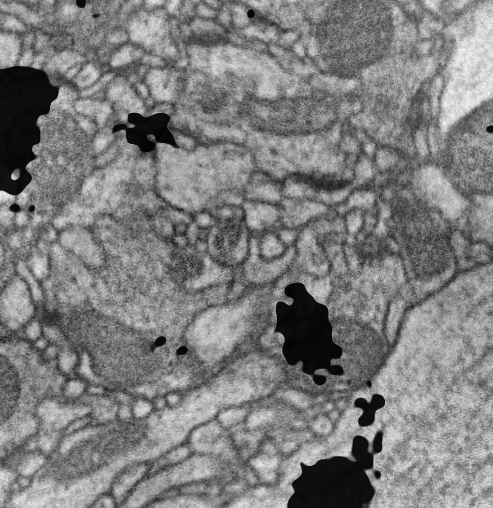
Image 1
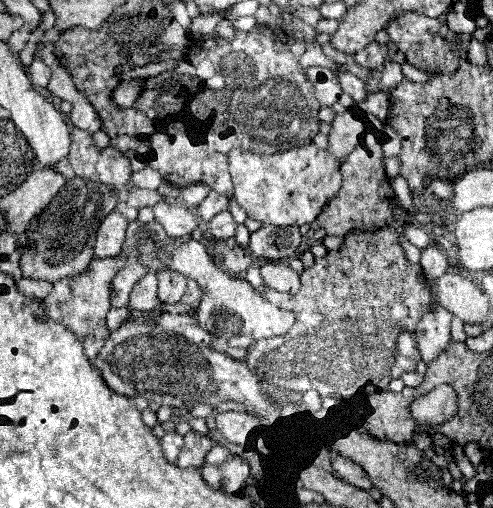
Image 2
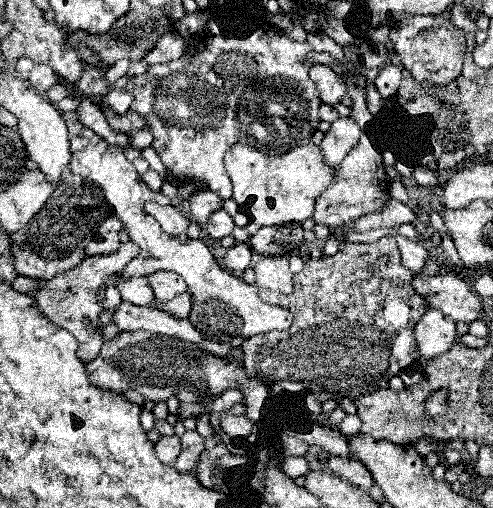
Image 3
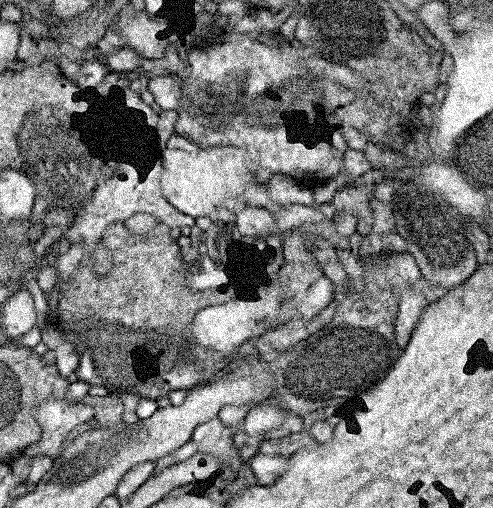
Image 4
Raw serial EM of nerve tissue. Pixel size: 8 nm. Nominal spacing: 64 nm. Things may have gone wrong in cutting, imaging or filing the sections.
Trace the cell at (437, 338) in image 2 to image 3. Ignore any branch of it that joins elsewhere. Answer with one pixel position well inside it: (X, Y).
(435, 332)

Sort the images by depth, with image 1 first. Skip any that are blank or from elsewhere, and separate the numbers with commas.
1, 4, 2, 3

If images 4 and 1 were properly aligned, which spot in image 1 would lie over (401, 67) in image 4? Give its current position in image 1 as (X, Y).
(405, 60)

